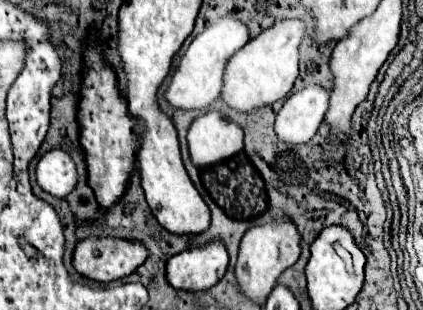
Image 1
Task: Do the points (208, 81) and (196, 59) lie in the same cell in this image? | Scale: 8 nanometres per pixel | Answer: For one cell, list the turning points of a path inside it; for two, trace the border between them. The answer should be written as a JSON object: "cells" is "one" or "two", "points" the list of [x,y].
{"cells":"one","points":[[202,70]]}

